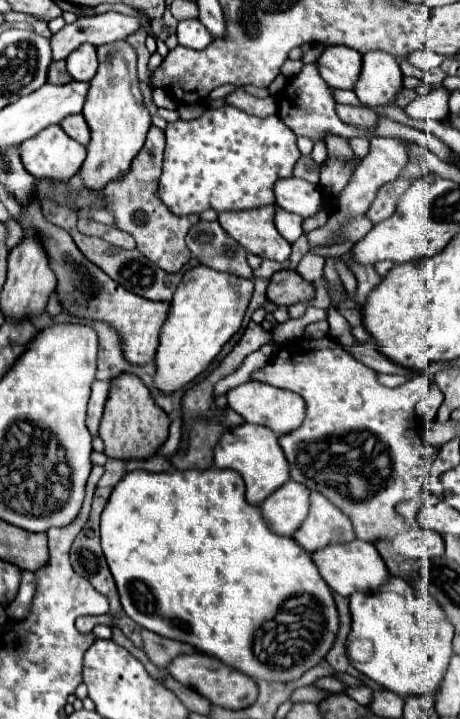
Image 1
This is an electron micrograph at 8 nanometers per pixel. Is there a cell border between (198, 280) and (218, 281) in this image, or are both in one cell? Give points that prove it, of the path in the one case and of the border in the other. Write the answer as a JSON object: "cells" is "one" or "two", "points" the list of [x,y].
{"cells":"one","points":[[211,275]]}

